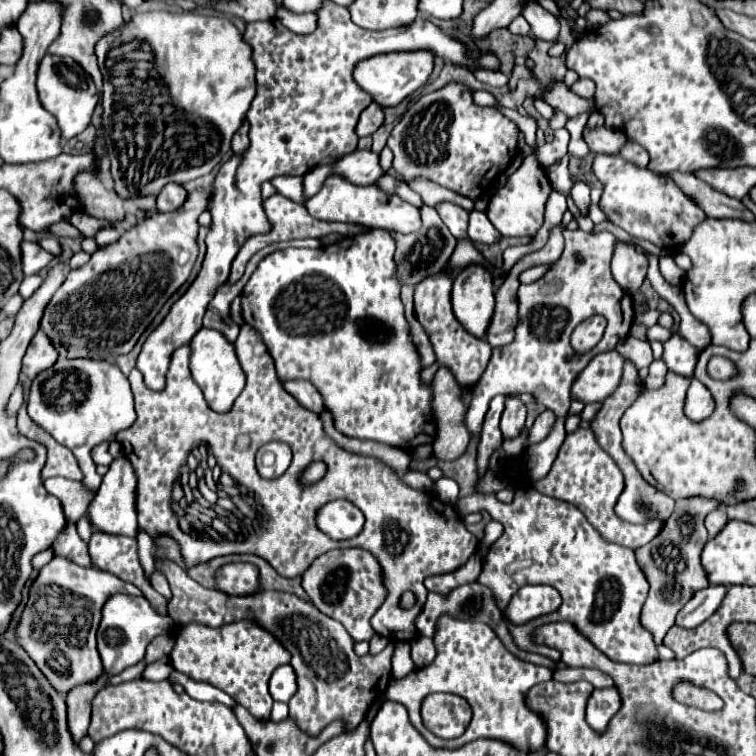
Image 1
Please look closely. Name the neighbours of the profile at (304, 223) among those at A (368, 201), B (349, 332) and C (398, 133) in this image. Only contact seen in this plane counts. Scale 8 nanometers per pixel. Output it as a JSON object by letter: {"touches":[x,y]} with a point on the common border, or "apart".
{"A":{"touches":[330,221]},"B":{"touches":[353,235]},"C":"apart"}

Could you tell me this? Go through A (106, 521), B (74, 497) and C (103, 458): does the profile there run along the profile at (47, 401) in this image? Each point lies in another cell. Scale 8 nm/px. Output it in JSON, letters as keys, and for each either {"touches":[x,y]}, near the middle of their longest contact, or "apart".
{"A":{"touches":[99,487]},"B":{"touches":[85,489]},"C":{"touches":[92,448]}}

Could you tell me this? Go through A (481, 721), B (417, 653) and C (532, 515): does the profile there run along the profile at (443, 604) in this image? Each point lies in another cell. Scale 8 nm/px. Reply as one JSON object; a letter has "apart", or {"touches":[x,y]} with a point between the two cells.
{"A":{"touches":[497,638]},"B":{"touches":[425,636]},"C":{"touches":[517,645]}}

